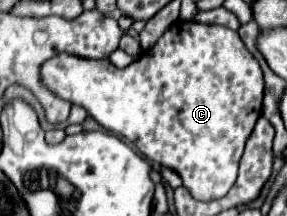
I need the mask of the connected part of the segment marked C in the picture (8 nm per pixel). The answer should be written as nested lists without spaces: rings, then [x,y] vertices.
[[[177,20],[153,48],[127,68],[117,68],[109,60],[57,54],[41,66],[41,76],[47,88],[71,104],[83,106],[105,130],[133,142],[151,162],[177,172],[195,200],[215,200],[231,190],[245,142],[261,116],[263,72],[239,34],[223,26]]]

